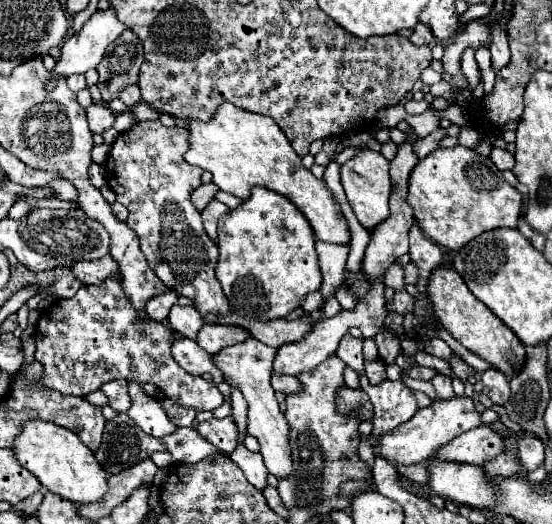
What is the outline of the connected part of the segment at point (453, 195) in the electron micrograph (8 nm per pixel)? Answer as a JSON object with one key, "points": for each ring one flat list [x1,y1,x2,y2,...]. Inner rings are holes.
{"points":[[456,145,450,149,436,149,426,159,418,161,418,165,410,175,406,201,412,205,414,217,420,229,424,231,424,235,430,241,450,251,460,251,468,241,472,241,480,233,500,229,500,227,514,229,522,211,522,195,506,183,502,171,488,157,480,157,478,153,462,145]]}

